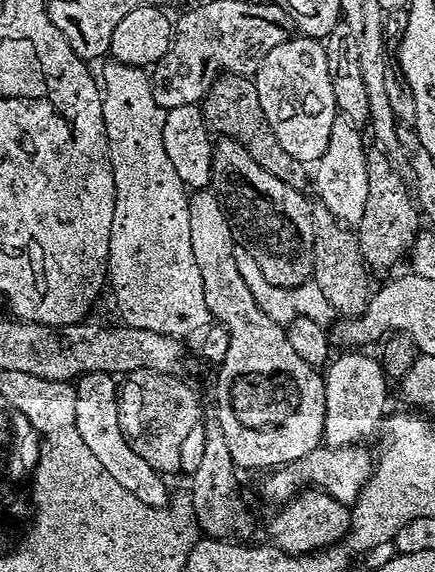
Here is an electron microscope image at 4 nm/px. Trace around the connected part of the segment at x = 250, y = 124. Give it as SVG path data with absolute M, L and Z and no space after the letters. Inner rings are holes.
M223 73L210 84L206 96L200 103L202 117L209 132L214 135L221 135L223 138L240 143L268 175L276 175L280 183L288 183L288 187L305 190L308 185L308 169L303 162L292 159L280 147L268 119L260 111L260 101L256 95L256 87L249 76L237 73ZM218 133L218 134L217 134Z

